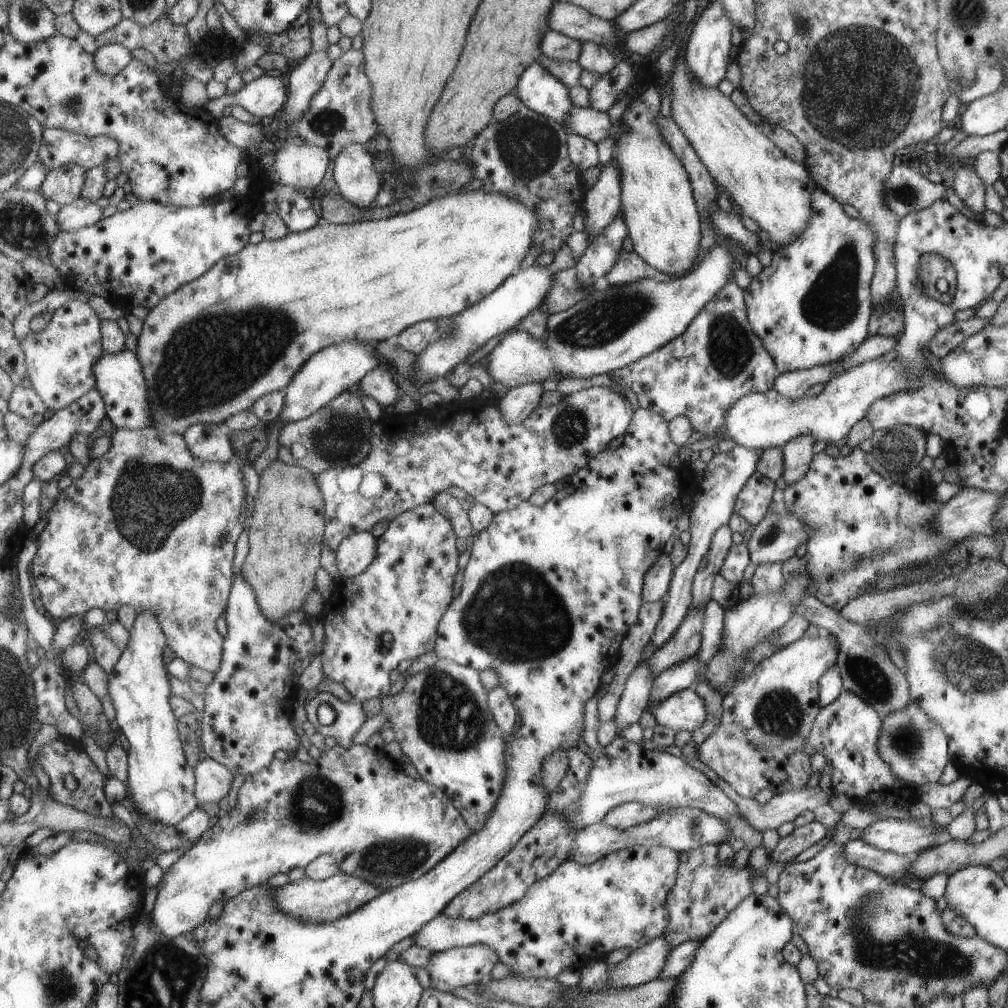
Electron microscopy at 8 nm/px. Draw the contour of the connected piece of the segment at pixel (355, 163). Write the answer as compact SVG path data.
M346 144L331 162L332 186L352 205L371 212L381 182L367 150L361 144Z

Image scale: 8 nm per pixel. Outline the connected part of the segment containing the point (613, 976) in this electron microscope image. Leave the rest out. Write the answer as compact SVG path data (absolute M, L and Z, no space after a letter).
M663 936L632 950L619 963L608 966L608 986L616 989L638 987L657 978L670 950L671 946Z

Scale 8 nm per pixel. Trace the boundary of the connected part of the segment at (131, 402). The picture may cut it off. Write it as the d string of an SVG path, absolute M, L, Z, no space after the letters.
M126 348L116 355L107 352L103 353L101 360L94 364L94 373L98 382L96 389L103 395L108 417L115 423L115 426L118 426L119 429L144 429L153 426L153 413L150 412L148 398L148 382L143 365L135 351Z

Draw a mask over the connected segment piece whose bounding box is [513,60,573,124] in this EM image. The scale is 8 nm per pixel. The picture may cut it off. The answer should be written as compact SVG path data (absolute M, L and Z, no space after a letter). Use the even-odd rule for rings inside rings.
M538 60L523 71L513 92L521 104L561 124L573 110L566 85L547 72Z

